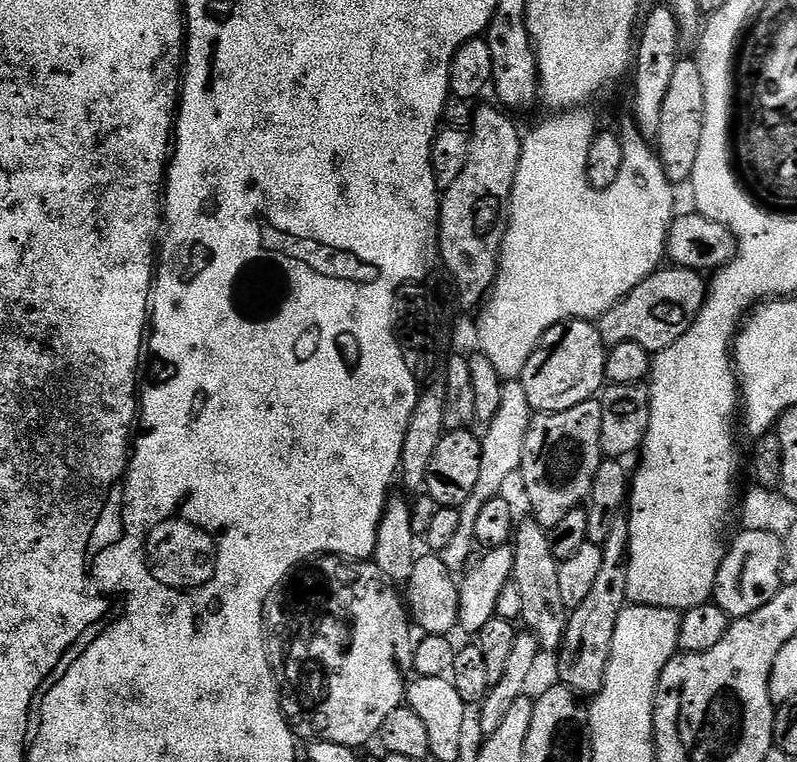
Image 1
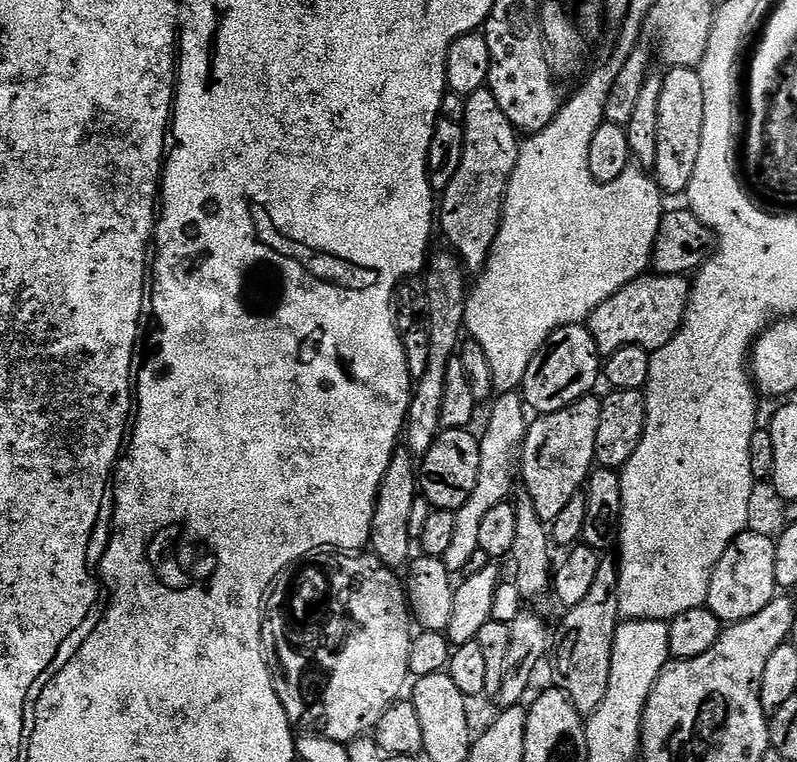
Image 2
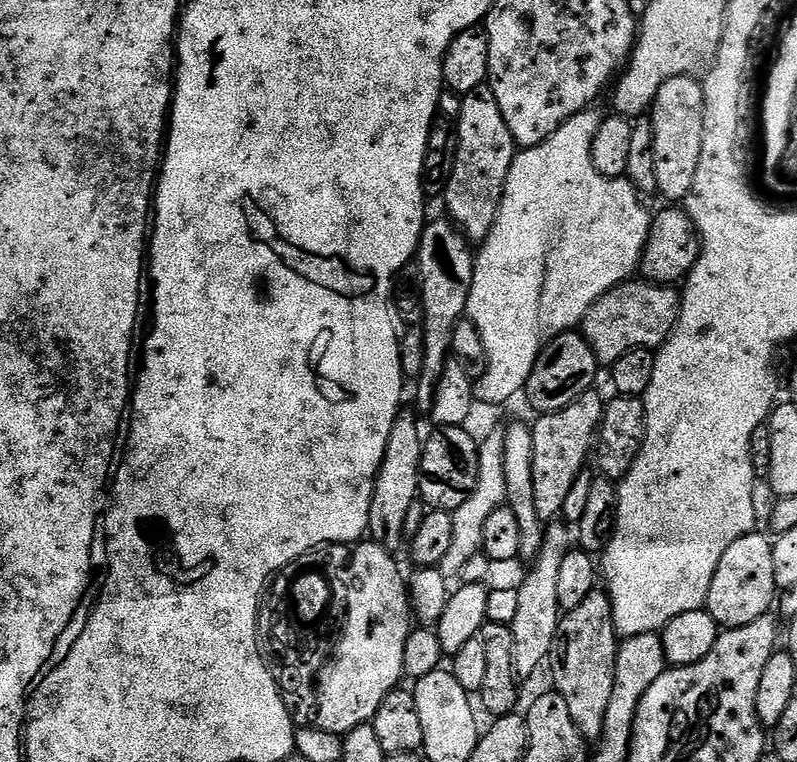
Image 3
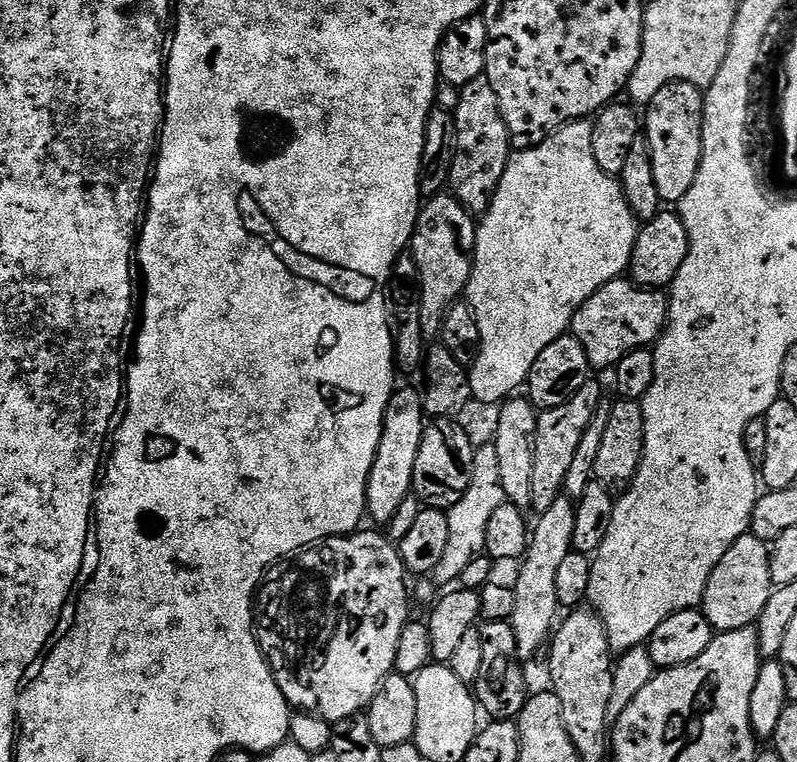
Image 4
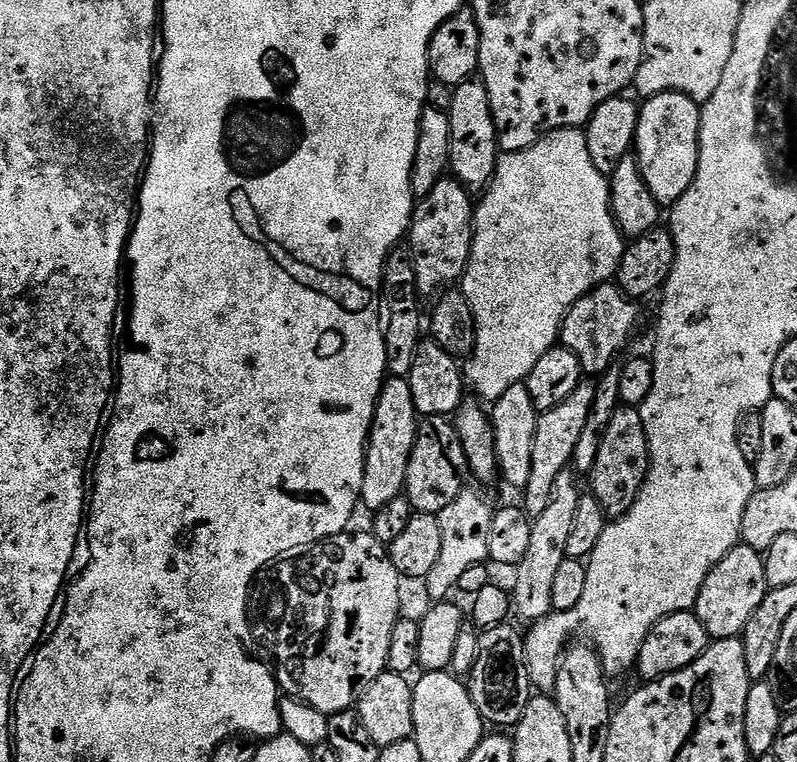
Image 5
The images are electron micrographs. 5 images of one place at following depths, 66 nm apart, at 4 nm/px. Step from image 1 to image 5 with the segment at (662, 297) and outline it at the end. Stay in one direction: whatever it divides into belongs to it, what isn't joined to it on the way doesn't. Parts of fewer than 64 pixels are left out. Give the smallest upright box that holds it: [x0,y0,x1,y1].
[559,282,640,378]

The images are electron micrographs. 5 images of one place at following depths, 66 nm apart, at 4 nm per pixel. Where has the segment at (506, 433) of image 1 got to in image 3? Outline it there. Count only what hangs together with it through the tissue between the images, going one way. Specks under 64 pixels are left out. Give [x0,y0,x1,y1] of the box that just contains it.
[438,426,506,580]

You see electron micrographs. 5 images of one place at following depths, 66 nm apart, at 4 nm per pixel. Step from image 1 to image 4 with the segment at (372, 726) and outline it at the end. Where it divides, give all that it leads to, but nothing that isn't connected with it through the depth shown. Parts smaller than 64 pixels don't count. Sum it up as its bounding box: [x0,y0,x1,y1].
[316,530,410,722]

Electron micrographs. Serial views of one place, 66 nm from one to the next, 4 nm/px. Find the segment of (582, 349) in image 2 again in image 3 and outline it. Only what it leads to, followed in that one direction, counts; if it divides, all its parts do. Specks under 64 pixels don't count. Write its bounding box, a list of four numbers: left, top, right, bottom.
[526,331,598,413]

